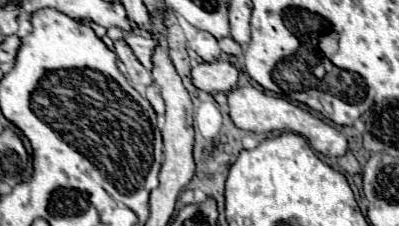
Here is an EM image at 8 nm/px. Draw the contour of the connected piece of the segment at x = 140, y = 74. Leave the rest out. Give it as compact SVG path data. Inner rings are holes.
M115 41L115 51L117 51L117 57L125 63L127 67L127 73L129 73L129 81L133 85L151 85L153 79L151 79L151 73L137 61L137 57L129 51L129 45L125 41Z

